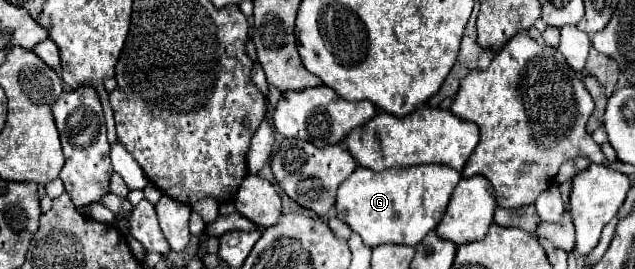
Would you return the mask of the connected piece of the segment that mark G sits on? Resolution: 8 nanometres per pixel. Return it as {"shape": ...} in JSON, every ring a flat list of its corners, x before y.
{"shape":[[415,165,415,167,397,167,397,169,385,169,385,171,371,171,365,167,357,167,355,173,345,179,337,191,337,215,343,219,365,245,377,247,377,245,417,245,423,241,423,237,437,227,441,221,447,203,451,199,453,189,457,187,461,179,461,173,457,173,451,167,445,165]]}

